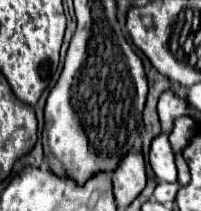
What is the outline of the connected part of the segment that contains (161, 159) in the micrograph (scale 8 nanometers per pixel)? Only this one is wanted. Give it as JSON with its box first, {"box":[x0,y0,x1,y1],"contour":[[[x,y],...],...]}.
{"box":[149,134,177,182],"contour":[[[161,134],[149,152],[149,164],[155,172],[155,176],[161,182],[177,182],[177,166],[175,166],[175,154],[171,150],[171,144],[167,140],[167,134]]]}

